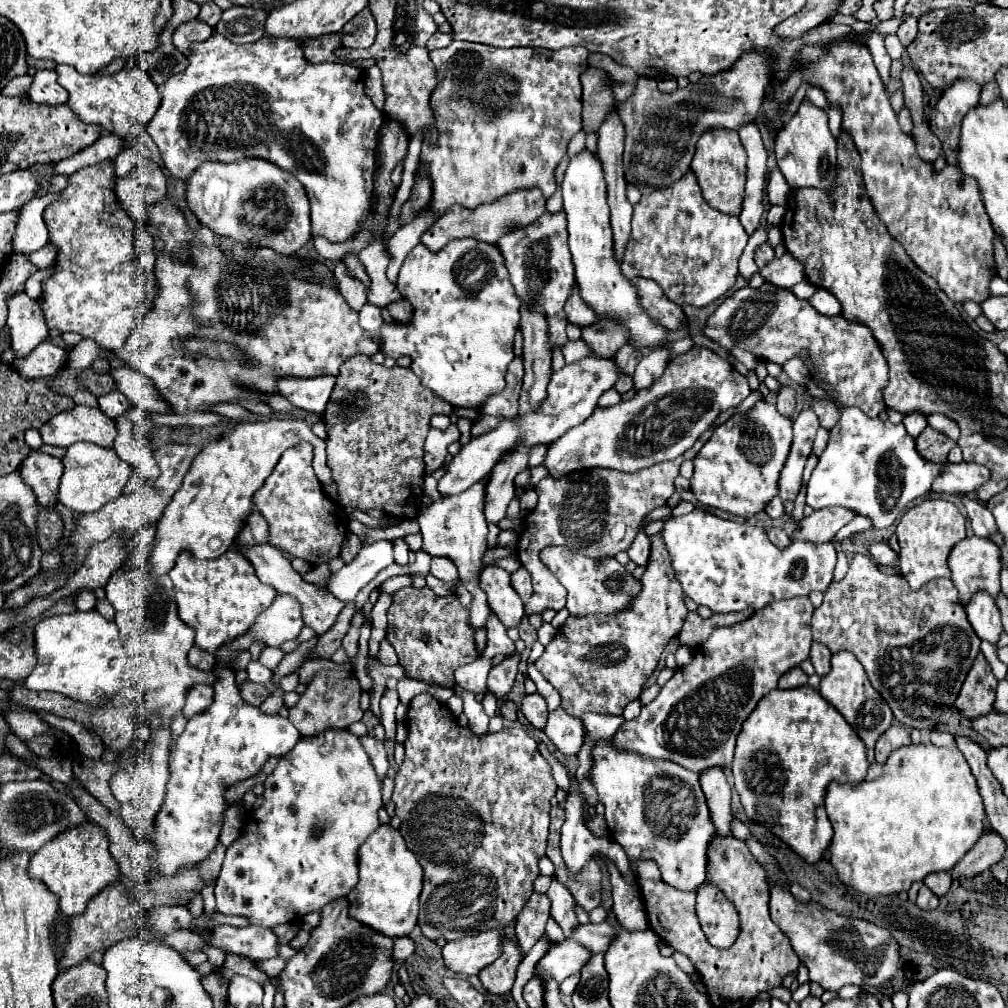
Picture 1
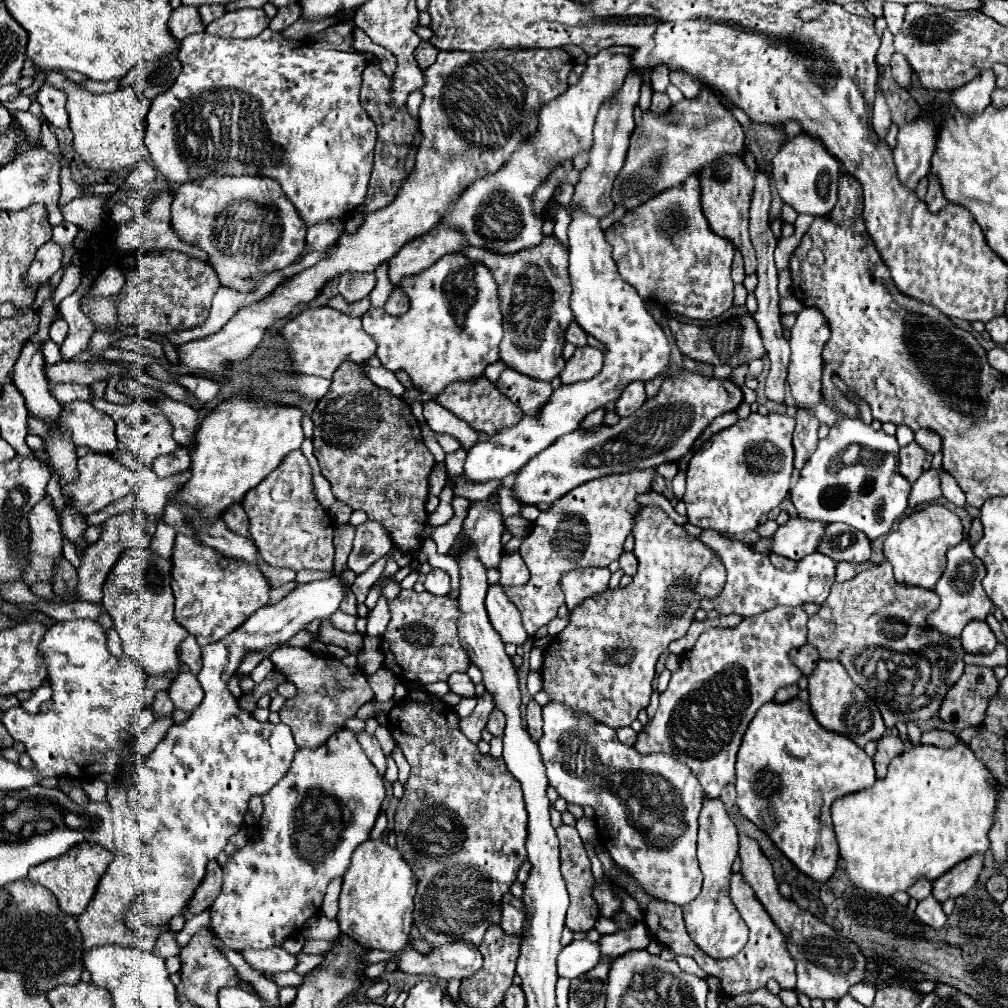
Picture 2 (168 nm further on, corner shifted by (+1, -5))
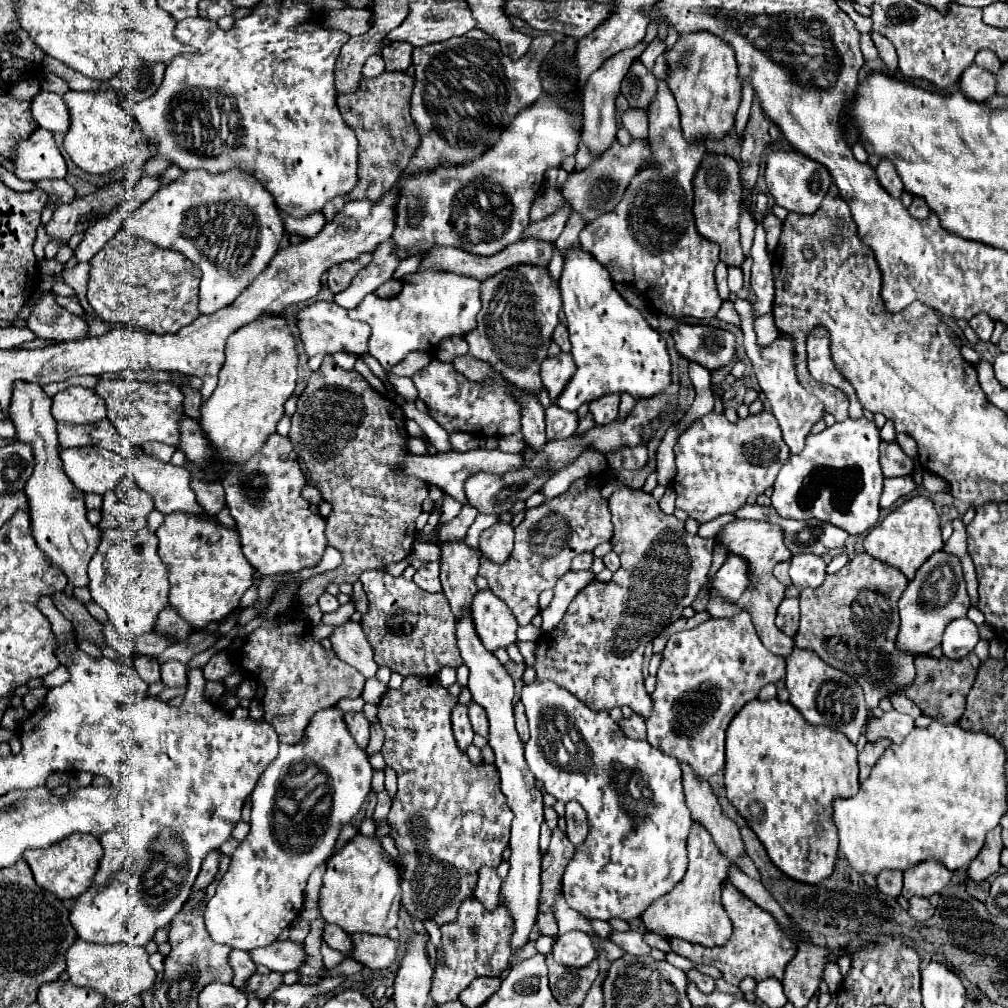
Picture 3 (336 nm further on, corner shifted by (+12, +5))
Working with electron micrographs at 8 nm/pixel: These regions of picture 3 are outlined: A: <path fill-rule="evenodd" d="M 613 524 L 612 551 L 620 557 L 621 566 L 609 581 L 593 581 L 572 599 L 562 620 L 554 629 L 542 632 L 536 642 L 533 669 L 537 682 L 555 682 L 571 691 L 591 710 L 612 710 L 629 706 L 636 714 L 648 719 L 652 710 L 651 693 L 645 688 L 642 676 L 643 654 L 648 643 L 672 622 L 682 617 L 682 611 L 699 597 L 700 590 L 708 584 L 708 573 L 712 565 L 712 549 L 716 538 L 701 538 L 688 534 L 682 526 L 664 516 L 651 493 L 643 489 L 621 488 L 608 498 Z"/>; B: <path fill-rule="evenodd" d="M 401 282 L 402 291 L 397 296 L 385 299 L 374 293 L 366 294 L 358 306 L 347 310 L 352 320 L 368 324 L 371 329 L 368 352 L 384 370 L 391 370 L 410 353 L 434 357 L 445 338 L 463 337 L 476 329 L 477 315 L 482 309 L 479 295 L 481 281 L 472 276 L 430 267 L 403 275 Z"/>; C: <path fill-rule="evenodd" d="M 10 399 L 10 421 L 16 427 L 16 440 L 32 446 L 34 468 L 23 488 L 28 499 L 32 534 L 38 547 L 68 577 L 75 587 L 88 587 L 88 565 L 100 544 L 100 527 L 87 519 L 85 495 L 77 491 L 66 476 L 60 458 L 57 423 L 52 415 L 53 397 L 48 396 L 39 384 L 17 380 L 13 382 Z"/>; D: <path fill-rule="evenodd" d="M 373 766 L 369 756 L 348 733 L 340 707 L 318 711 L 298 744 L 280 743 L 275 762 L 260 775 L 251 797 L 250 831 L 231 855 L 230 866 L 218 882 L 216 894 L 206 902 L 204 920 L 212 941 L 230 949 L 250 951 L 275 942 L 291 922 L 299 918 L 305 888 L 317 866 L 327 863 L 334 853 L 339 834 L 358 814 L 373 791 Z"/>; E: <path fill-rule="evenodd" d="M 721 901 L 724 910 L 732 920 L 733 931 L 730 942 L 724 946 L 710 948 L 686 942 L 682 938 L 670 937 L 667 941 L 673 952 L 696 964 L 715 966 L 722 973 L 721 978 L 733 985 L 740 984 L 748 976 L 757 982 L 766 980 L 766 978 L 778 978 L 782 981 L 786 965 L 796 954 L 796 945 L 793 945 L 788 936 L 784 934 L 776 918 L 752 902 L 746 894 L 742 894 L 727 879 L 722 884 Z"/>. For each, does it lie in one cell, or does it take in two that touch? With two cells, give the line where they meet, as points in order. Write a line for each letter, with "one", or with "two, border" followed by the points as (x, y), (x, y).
A: one
B: one
C: one
D: one
E: one

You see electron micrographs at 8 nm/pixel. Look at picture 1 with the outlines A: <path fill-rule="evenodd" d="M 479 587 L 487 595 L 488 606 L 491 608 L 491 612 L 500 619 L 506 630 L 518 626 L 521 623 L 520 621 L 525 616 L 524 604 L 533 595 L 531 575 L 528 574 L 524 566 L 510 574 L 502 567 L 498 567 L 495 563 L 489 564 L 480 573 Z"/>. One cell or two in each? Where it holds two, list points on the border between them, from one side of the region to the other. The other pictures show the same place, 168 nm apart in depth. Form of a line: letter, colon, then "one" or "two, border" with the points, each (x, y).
A: two, border (511, 574), (510, 584), (523, 604)

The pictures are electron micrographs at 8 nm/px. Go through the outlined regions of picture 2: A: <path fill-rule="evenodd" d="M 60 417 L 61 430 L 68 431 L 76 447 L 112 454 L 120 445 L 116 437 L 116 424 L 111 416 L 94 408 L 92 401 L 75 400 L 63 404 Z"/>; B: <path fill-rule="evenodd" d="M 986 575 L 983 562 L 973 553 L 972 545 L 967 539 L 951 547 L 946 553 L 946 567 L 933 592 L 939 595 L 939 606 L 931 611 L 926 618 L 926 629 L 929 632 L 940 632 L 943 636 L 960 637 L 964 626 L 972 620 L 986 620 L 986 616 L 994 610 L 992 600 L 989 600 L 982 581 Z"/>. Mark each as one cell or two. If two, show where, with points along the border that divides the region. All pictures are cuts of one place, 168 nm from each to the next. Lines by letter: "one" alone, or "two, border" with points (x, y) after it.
A: one
B: one

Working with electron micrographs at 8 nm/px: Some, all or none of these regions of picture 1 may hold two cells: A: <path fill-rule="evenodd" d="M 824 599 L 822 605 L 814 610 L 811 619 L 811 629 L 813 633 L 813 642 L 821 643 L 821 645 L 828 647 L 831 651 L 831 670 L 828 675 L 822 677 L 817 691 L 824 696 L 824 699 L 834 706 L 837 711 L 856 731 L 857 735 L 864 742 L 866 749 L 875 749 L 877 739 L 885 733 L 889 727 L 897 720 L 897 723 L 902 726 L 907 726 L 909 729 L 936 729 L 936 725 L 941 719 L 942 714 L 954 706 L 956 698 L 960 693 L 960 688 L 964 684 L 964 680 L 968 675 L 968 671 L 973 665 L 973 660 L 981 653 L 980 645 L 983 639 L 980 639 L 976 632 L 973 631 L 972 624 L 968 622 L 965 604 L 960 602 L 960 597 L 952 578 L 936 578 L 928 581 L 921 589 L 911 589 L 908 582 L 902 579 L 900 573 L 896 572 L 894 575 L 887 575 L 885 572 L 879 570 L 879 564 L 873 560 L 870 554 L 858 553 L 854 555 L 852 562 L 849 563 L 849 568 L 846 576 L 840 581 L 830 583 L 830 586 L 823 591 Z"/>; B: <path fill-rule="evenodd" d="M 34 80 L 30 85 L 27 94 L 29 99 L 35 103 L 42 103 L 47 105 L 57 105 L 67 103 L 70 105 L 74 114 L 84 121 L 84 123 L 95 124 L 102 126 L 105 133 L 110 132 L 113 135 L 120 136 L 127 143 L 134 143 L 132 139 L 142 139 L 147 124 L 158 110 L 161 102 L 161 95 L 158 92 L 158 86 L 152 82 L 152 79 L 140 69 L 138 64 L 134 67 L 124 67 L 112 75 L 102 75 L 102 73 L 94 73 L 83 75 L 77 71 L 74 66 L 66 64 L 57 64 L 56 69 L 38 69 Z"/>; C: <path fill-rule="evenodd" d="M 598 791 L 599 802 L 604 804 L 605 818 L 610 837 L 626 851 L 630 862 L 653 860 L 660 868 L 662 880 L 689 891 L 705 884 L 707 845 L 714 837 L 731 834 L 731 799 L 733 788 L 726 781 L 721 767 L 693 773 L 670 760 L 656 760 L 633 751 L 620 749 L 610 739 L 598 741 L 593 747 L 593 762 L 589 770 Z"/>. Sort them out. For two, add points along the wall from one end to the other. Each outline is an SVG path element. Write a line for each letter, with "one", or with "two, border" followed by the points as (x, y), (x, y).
A: two, border (833, 654), (847, 650), (855, 656), (863, 667), (867, 679), (887, 703), (895, 718)
B: two, border (55, 69), (57, 82), (67, 92), (67, 102)
C: two, border (699, 774), (699, 785), (703, 791), (708, 813), (711, 817), (714, 836)

